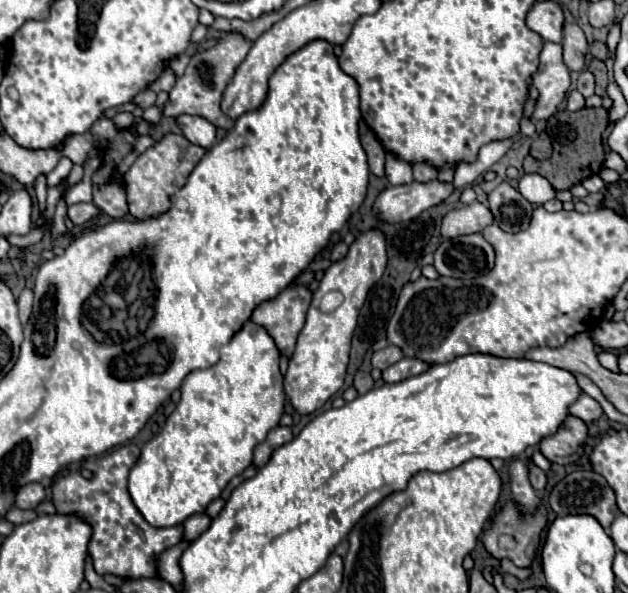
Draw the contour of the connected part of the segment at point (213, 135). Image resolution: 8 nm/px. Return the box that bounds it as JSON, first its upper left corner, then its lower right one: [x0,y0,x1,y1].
[177,115,217,149]

